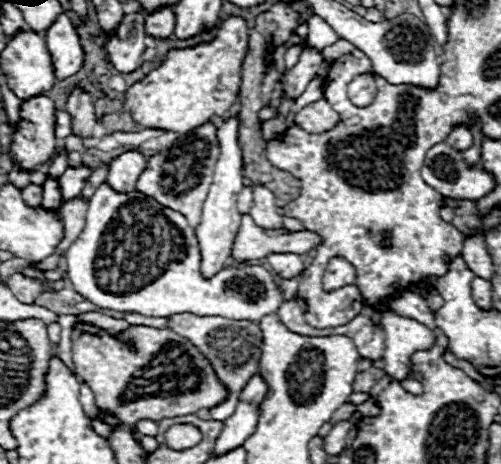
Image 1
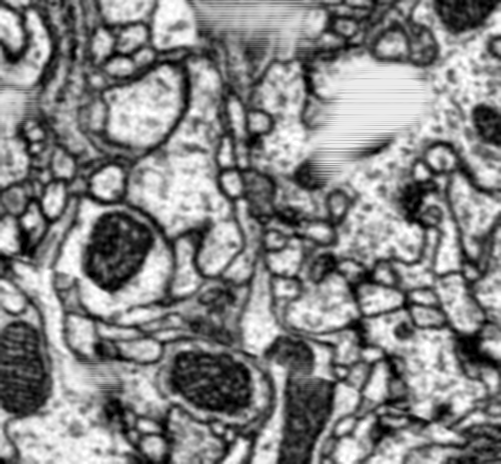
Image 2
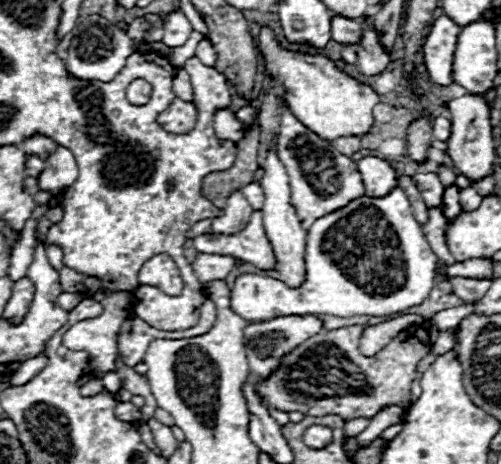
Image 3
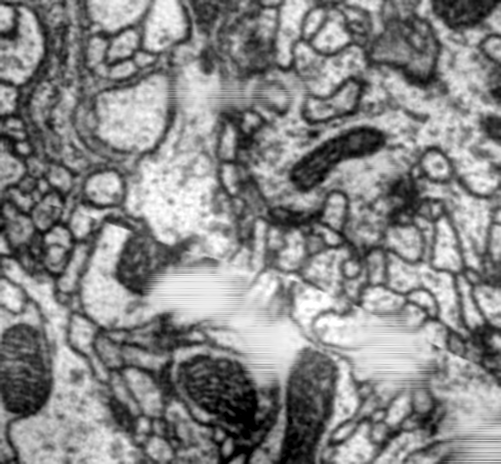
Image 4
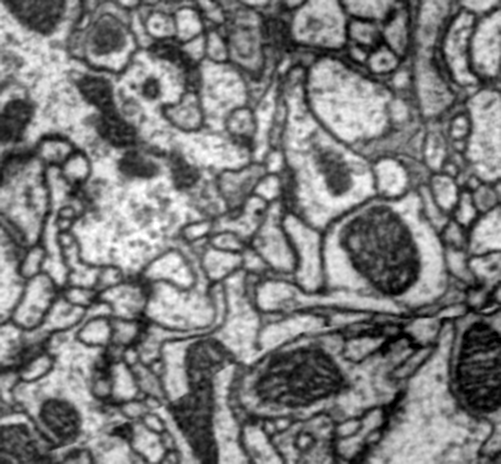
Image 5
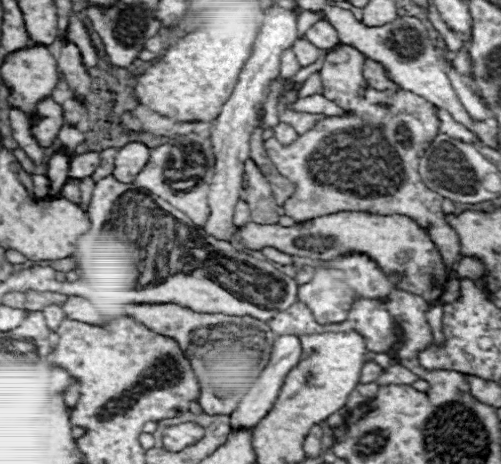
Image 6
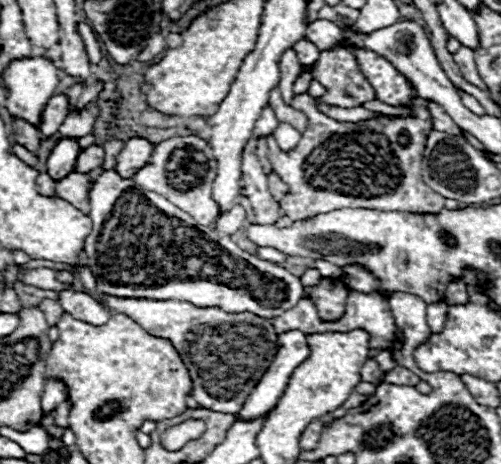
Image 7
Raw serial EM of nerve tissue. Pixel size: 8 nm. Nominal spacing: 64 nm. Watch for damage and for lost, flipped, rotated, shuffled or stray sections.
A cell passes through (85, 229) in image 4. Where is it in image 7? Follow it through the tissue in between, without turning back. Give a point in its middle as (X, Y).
(92, 157)

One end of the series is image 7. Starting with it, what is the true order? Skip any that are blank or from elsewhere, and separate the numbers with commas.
7, 6, 1, 3, 5, 2, 4

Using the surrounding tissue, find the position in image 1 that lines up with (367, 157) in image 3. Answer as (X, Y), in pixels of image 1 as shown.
(133, 157)

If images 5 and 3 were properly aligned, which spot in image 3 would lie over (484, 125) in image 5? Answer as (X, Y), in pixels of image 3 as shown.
(471, 129)

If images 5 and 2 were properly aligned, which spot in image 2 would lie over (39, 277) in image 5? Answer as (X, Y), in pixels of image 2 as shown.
(461, 276)

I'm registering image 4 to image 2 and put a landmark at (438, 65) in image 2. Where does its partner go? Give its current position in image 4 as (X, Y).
(436, 63)

